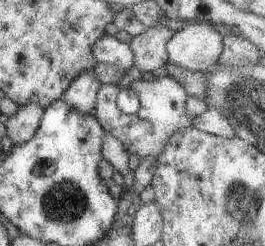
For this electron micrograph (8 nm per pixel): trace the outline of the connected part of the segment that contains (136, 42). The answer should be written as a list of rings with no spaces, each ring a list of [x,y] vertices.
[[[157,25],[144,30],[131,38],[129,47],[133,57],[132,63],[141,72],[155,71],[168,61],[166,43],[174,31],[166,25]]]

